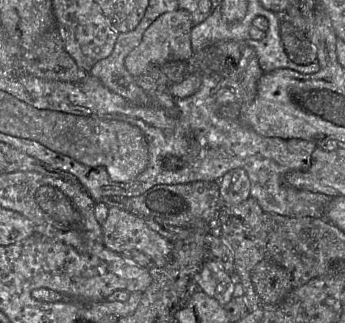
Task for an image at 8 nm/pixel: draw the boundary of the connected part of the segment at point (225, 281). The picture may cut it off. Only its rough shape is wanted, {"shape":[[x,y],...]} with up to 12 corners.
{"shape":[[213,259],[195,275],[200,291],[221,306],[233,298],[234,278]]}

